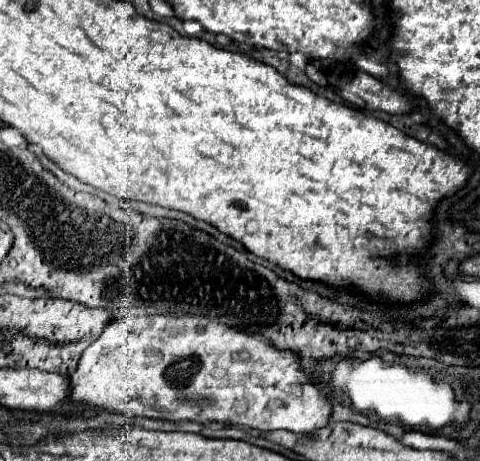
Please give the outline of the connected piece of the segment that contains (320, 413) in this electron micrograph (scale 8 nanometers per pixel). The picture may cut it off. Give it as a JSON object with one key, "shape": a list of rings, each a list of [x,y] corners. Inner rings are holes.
{"shape":[[[135,316],[135,318],[117,318],[113,320],[105,332],[83,352],[79,360],[77,372],[69,374],[71,380],[71,396],[77,402],[89,402],[93,406],[103,406],[109,412],[121,412],[127,416],[147,416],[147,418],[161,418],[161,420],[193,420],[199,424],[237,424],[237,426],[251,426],[257,430],[291,430],[295,434],[311,434],[317,428],[323,428],[331,418],[331,404],[319,394],[319,390],[311,384],[311,378],[307,378],[297,364],[297,356],[289,350],[277,350],[269,346],[265,340],[257,340],[251,334],[239,332],[223,322],[209,320],[203,316]]]}

